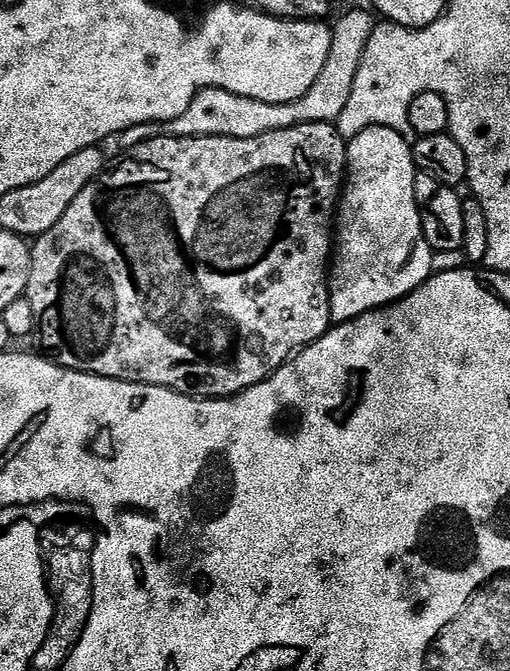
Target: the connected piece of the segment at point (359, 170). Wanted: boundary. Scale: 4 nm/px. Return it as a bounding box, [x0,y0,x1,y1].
[328,126,433,325]

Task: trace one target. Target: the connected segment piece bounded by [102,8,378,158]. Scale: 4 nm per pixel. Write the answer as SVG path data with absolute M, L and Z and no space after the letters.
M356 8L348 12L337 24L331 25L332 41L330 42L330 54L326 58L326 66L322 66L322 74L318 74L318 82L306 90L302 98L298 98L289 104L267 104L258 102L254 98L242 98L238 94L230 94L230 90L221 88L204 88L190 102L186 114L178 118L168 120L165 124L139 124L121 132L119 136L111 136L102 141L102 148L109 157L116 158L122 150L138 146L144 140L153 140L159 136L225 136L226 138L254 138L274 130L293 128L299 124L330 124L333 123L346 110L346 102L350 102L350 90L354 90L354 78L358 75L358 66L362 66L362 54L366 54L366 42L370 42L370 34L376 28L378 20L371 11Z

